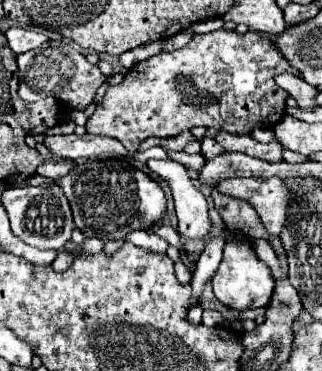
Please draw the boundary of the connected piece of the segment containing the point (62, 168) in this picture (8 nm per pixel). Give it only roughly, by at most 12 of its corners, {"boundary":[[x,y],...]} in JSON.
{"boundary":[[41,163],[37,175],[57,181],[69,173],[69,165]]}

